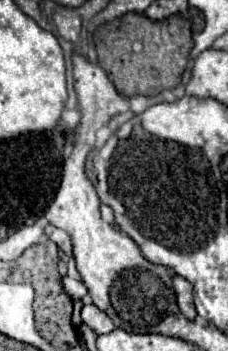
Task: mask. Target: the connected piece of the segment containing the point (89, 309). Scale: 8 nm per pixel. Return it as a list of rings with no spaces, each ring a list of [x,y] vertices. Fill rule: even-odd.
[[[88,304],[82,308],[82,322],[86,326],[90,326],[96,334],[106,334],[106,332],[114,330],[114,322],[110,322],[108,314],[98,310],[94,304]]]

